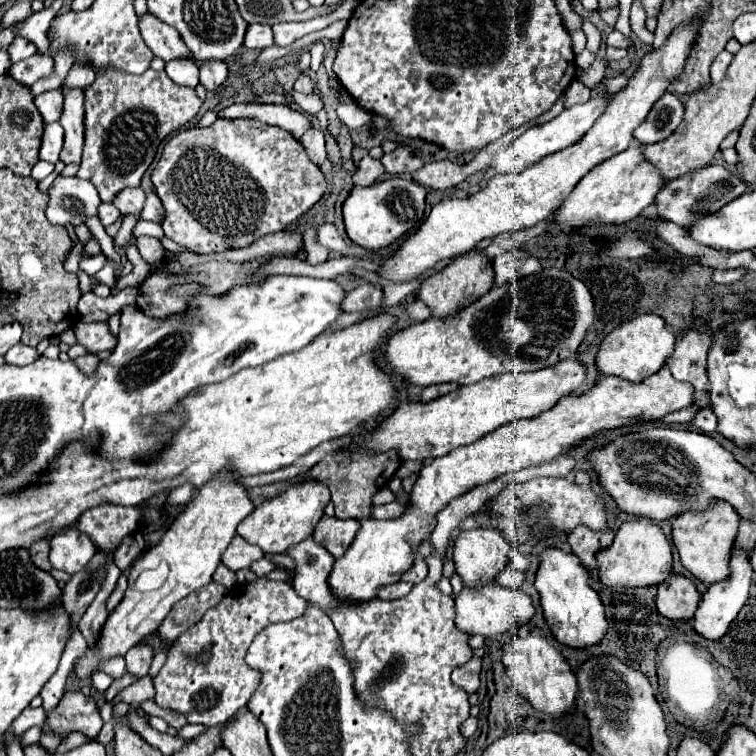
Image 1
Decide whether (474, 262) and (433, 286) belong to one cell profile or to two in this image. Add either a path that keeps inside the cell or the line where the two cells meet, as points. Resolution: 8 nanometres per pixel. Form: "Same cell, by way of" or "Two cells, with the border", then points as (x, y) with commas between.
Same cell, by way of (442, 286)

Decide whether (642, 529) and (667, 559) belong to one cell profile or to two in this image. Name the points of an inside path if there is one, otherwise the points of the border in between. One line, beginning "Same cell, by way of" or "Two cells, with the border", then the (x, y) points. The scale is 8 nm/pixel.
Same cell, by way of (652, 547)

